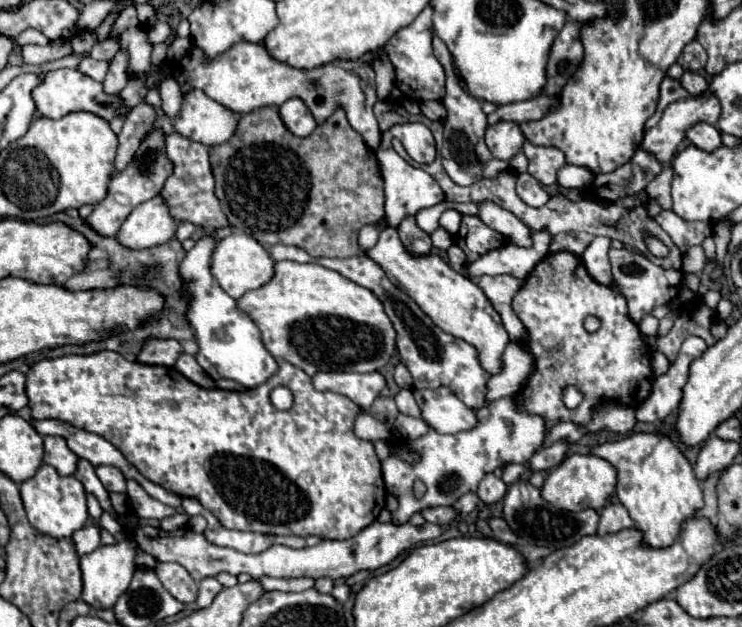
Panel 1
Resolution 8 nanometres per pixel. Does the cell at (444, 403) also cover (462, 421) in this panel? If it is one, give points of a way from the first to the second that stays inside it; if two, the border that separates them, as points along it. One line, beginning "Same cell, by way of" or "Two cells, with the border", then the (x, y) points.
Same cell, by way of (455, 418)

